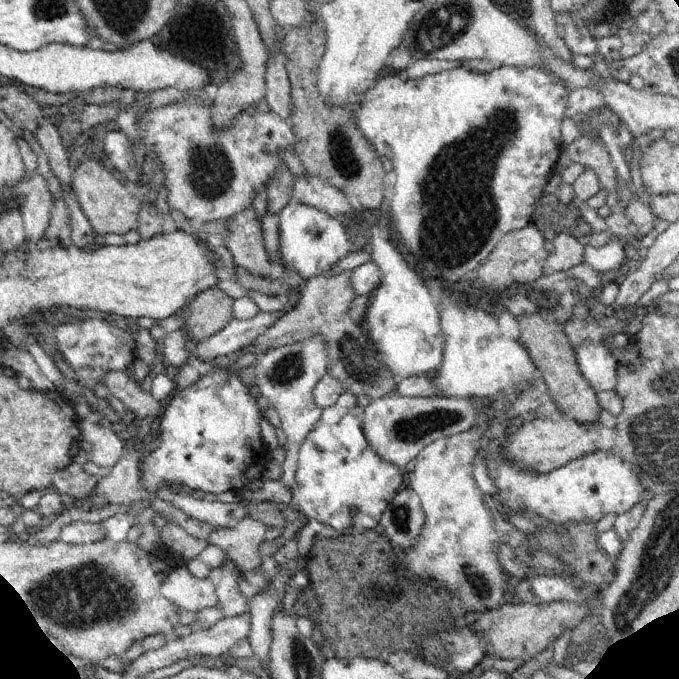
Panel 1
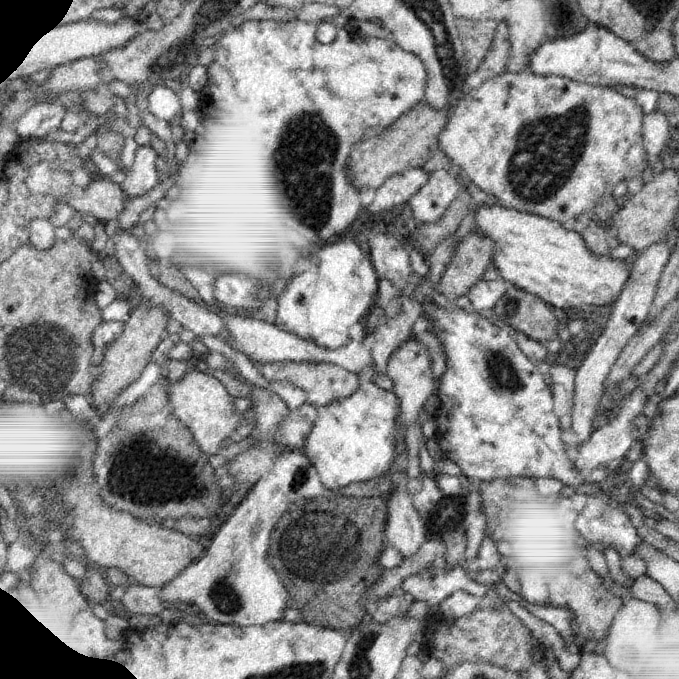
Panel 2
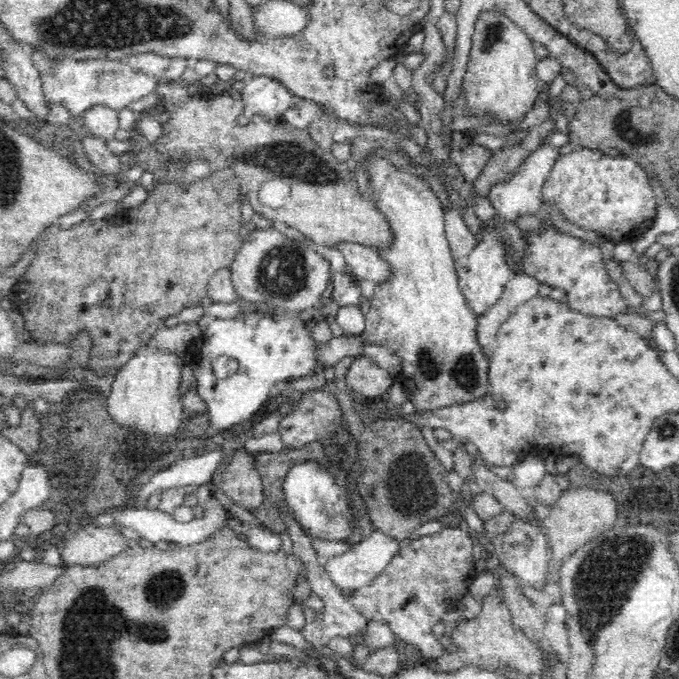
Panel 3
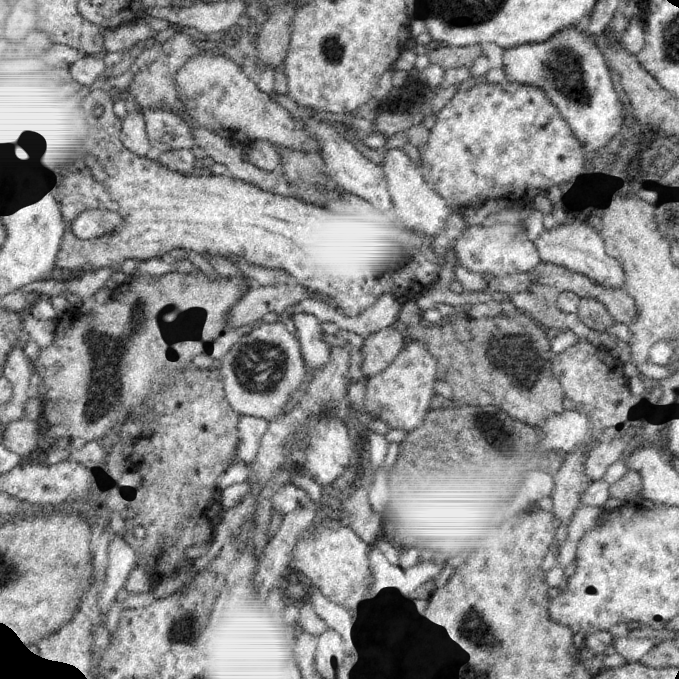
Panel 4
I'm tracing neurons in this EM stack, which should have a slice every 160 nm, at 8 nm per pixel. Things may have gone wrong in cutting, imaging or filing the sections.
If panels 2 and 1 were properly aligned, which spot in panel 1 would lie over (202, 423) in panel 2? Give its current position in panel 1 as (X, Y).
(504, 484)

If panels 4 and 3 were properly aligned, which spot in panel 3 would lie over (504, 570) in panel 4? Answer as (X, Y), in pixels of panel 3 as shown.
(219, 596)

